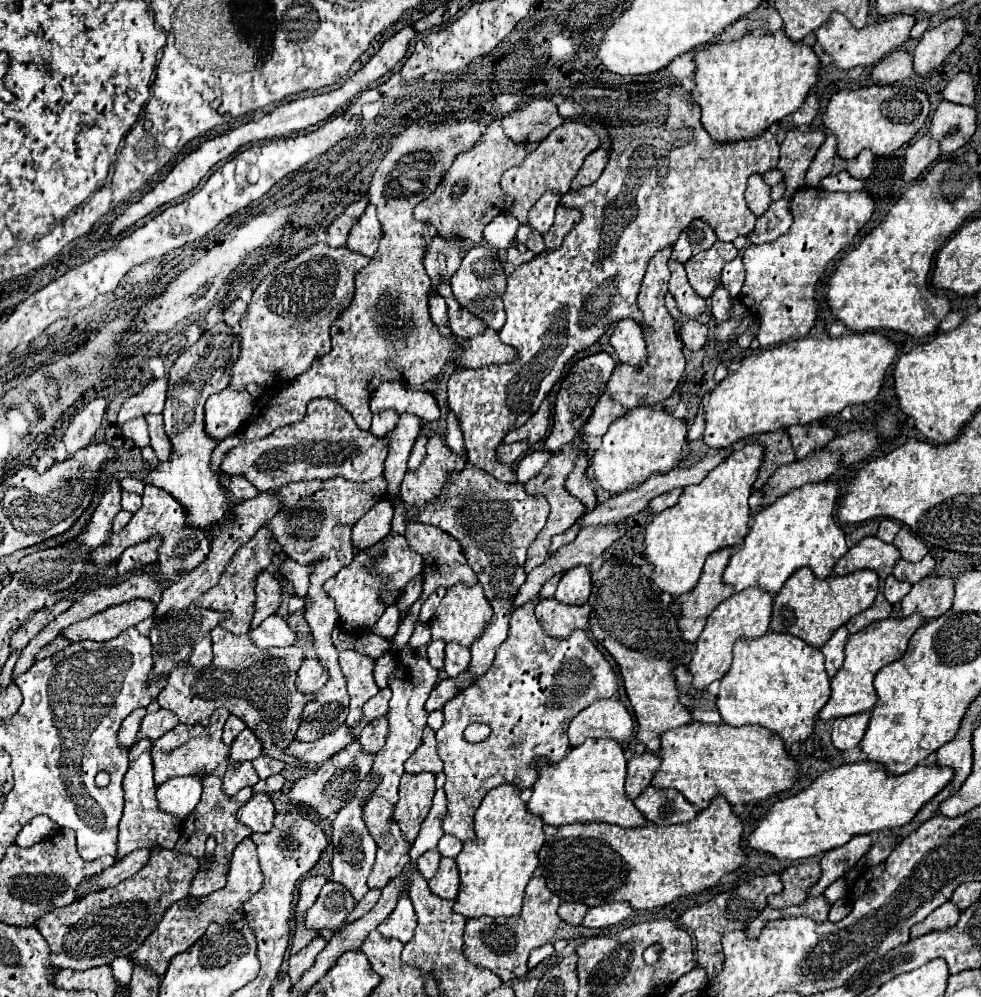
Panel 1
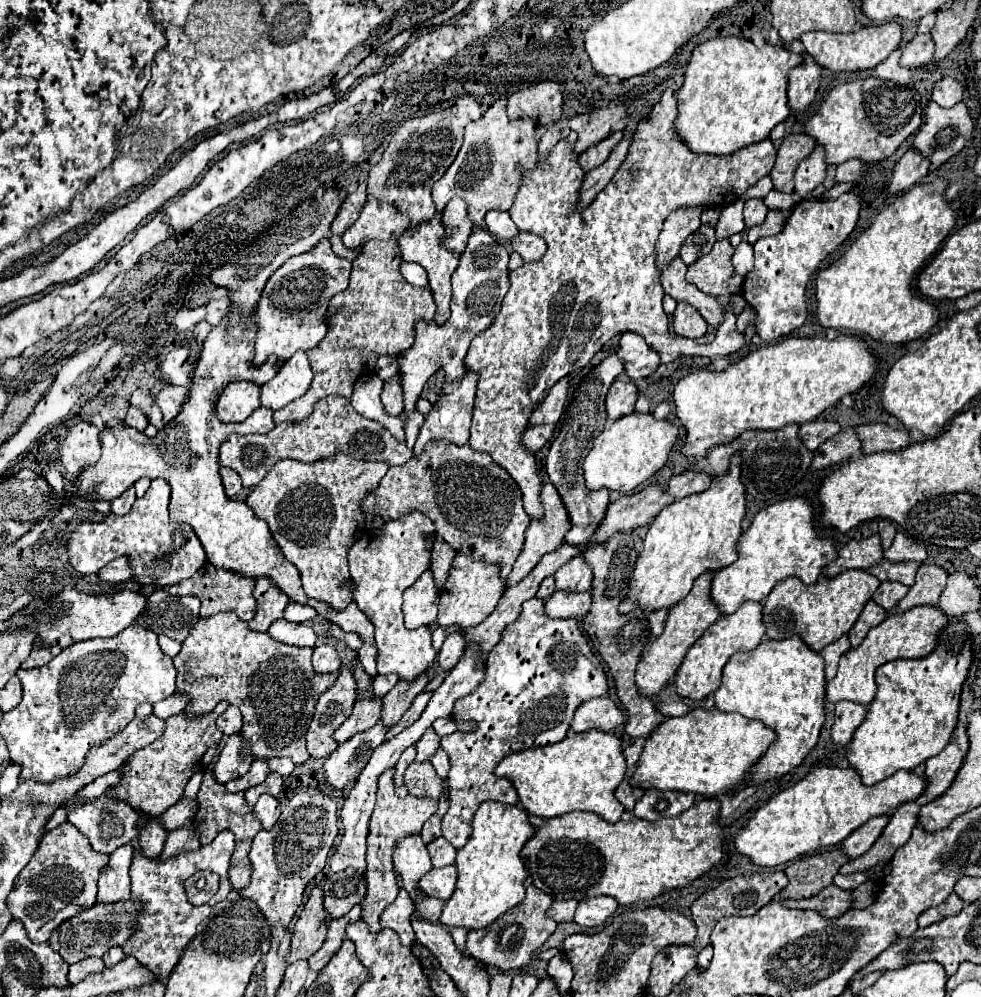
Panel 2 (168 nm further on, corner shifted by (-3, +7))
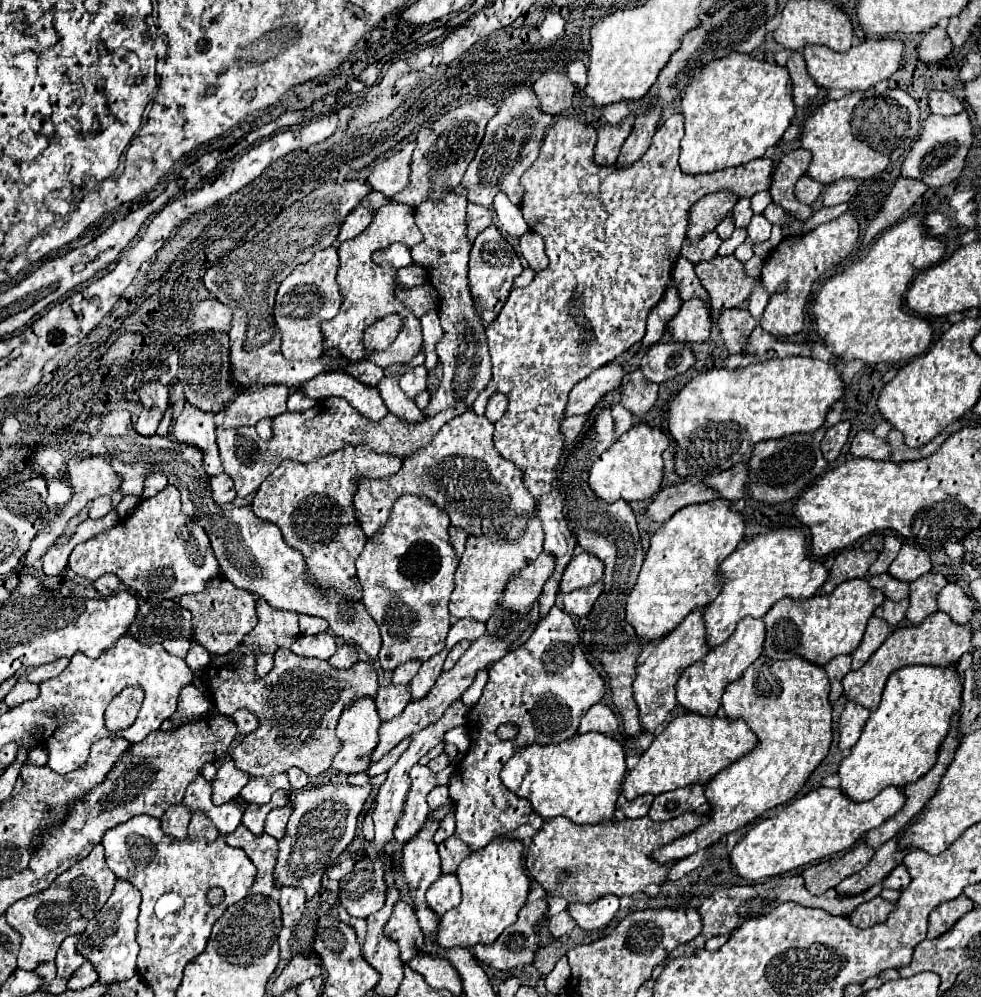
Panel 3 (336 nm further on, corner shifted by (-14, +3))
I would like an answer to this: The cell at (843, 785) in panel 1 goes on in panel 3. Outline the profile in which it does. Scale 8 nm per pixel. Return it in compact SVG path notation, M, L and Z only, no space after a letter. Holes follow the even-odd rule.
M820 787L808 795L786 805L778 815L756 823L730 851L730 863L738 877L746 881L758 881L774 877L826 855L850 849L872 827L882 825L904 805L904 793L898 787L886 787L870 801L854 803L840 793L840 789Z

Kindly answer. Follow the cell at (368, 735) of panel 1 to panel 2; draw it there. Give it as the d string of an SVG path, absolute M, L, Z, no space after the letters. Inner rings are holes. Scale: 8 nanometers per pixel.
M427 675L417 677L413 683L407 681L399 681L385 697L383 697L383 709L381 709L381 723L391 729L405 713L405 709L409 709L409 705L413 703L413 697L417 697L425 685L429 683Z

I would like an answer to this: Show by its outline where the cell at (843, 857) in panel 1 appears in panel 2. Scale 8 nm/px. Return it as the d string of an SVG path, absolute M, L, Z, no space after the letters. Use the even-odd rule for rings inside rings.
M889 813L881 815L881 817L873 817L869 819L865 825L861 825L859 829L855 829L843 843L841 843L841 851L849 857L849 859L857 859L859 855L863 855L881 835L883 827L887 825Z

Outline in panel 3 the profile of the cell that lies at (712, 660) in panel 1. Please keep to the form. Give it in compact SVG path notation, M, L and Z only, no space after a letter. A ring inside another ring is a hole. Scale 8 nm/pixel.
M744 617L738 623L736 631L722 645L714 647L702 661L694 663L692 667L688 667L680 675L680 679L676 683L676 701L692 713L698 713L698 715L704 715L704 717L714 717L718 707L720 707L720 697L722 697L726 685L740 679L742 673L746 671L746 667L760 657L762 643L764 643L762 619Z

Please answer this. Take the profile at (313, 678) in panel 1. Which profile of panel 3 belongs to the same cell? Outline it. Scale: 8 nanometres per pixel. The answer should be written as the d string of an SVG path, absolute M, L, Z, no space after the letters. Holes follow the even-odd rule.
M340 645L328 663L336 669L350 669L358 661L358 649L354 645Z

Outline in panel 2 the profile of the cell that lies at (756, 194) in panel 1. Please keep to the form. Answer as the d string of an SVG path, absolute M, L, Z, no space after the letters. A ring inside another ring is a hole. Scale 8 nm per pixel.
M749 199L745 201L745 225L747 227L753 227L753 225L759 225L765 221L765 215L767 215L769 209L765 209L765 201L763 199Z

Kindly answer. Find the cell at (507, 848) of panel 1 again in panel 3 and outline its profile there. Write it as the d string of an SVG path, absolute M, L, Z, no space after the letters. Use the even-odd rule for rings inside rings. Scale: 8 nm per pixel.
M494 839L480 851L474 851L458 865L456 877L462 889L462 903L440 917L436 931L436 945L442 949L474 947L478 943L490 945L498 935L516 921L518 911L524 907L530 879L522 867L522 843L516 839Z

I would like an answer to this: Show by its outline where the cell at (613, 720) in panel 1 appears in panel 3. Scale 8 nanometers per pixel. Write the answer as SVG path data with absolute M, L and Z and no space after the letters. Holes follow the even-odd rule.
M604 703L592 705L588 709L588 713L582 715L582 721L580 721L580 727L578 727L580 733L598 731L598 733L604 733L604 735L612 735L616 729L618 729L618 719L612 713L612 709L606 707Z

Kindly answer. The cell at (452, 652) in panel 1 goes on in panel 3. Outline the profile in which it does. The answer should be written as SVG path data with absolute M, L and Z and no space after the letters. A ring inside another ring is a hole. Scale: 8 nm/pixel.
M460 641L460 643L456 643L452 649L450 649L450 653L448 653L448 657L446 657L446 661L444 661L444 671L448 671L448 669L452 669L454 667L454 663L464 655L464 651L468 649L468 641Z

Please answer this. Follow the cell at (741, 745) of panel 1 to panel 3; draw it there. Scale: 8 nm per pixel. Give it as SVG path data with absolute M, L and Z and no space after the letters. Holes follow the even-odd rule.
M696 713L674 717L674 721L668 723L668 727L656 735L652 745L642 753L638 765L626 775L622 795L632 801L646 793L660 795L692 783L706 785L718 771L732 765L754 747L756 735L748 731L748 725L742 719L700 717Z

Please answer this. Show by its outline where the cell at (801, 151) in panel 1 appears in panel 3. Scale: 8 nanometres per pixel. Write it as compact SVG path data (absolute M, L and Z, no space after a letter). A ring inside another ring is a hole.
M804 149L790 151L782 155L778 165L772 171L772 185L770 185L770 197L776 205L780 205L792 219L802 219L806 221L814 211L812 207L800 203L794 197L794 185L796 181L804 175L804 171L810 165L810 155Z

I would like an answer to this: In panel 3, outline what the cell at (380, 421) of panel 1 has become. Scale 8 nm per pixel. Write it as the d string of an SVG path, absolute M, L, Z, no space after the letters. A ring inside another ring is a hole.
M424 365L414 367L414 369L408 369L408 371L400 377L400 387L402 387L402 391L404 391L408 397L414 399L420 391L426 389L426 375L428 375L428 371L424 369Z

